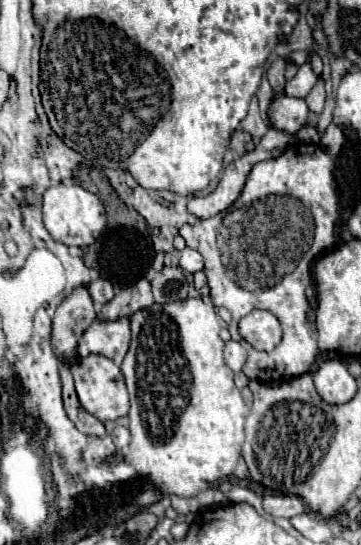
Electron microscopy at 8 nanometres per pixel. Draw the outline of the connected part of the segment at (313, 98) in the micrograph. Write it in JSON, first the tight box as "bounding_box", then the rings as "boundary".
{"bounding_box":[304,78,326,114],"boundary":[[[318,78],[316,86],[310,90],[310,94],[308,94],[304,100],[306,100],[306,104],[308,104],[308,108],[310,108],[312,112],[320,114],[320,112],[324,110],[324,104],[326,104],[326,90],[324,90],[324,80],[322,80],[322,78]]]}

